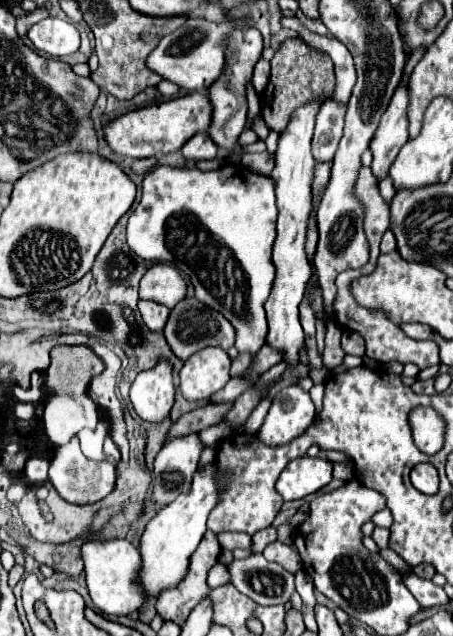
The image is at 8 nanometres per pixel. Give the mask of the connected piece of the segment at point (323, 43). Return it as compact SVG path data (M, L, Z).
M296 16L294 18L282 18L282 26L290 28L294 32L298 32L298 36L302 40L306 40L306 44L312 50L324 52L332 58L334 62L334 70L336 70L336 90L334 90L334 100L338 102L348 102L350 92L356 84L356 70L354 70L354 60L352 54L348 52L348 48L336 40L336 38L326 38L320 34L310 32Z

